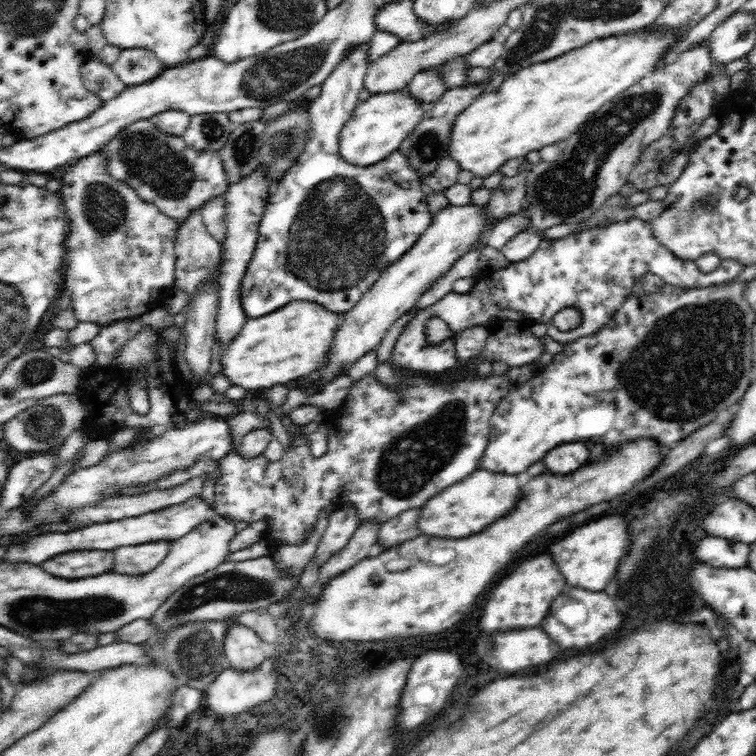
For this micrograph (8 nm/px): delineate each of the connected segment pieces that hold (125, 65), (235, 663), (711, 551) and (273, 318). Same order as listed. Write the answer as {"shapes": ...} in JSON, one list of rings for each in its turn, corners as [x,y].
{"shapes":[[[[145,48],[122,49],[111,67],[114,74],[129,87],[148,83],[166,69],[156,53]]],[[[243,624],[232,626],[224,638],[223,662],[232,670],[244,674],[254,672],[266,661],[266,650],[258,635]]],[[[707,536],[696,544],[694,550],[700,563],[716,568],[746,567],[749,545],[743,542],[731,542],[725,538]]],[[[294,301],[274,313],[248,318],[236,340],[223,348],[222,374],[244,388],[270,388],[318,373],[330,362],[330,350],[344,322],[344,312],[333,312],[318,302]]]]}

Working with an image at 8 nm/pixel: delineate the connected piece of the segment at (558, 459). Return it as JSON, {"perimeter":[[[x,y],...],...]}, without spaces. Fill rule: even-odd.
{"perimeter":[[[586,441],[561,443],[546,453],[546,471],[568,474],[582,466],[590,458],[590,447]]]}

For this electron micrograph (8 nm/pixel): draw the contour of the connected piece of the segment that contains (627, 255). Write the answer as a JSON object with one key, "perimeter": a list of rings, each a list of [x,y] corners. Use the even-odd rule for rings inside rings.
{"perimeter":[[[638,218],[628,220],[628,222],[609,224],[604,229],[593,229],[583,234],[570,234],[565,238],[558,238],[558,240],[543,239],[540,242],[540,246],[532,252],[532,256],[528,256],[526,260],[510,263],[502,271],[485,272],[484,276],[480,276],[477,283],[470,289],[470,292],[466,294],[449,294],[447,297],[432,304],[432,306],[419,310],[410,321],[410,324],[404,328],[404,332],[400,334],[398,342],[394,345],[394,350],[392,350],[390,361],[394,370],[429,373],[431,375],[446,372],[447,369],[452,369],[456,365],[459,359],[455,351],[454,341],[448,339],[437,345],[430,345],[426,341],[424,324],[432,316],[442,318],[453,332],[458,334],[463,330],[478,325],[486,325],[493,328],[500,323],[506,322],[506,312],[508,310],[515,310],[516,312],[522,312],[527,317],[527,320],[539,322],[546,326],[547,334],[550,338],[560,343],[570,343],[576,342],[578,338],[598,334],[610,322],[610,318],[614,318],[617,310],[633,296],[633,288],[636,286],[636,282],[648,274],[662,278],[668,286],[682,290],[696,290],[728,283],[736,278],[743,269],[744,266],[738,265],[734,261],[722,261],[714,272],[702,273],[698,271],[698,266],[694,261],[678,258],[677,254],[667,250],[666,246],[654,235],[650,221]],[[570,307],[576,307],[582,311],[584,314],[583,323],[577,329],[562,332],[554,326],[552,318],[554,318],[554,314],[560,312],[563,308]]]}

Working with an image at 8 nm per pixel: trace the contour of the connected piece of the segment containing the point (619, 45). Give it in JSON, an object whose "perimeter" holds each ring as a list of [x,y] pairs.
{"perimeter":[[[692,24],[676,30],[671,30],[666,25],[654,25],[654,28],[650,25],[650,28],[646,27],[636,32],[598,38],[565,52],[558,58],[530,64],[506,76],[499,91],[482,94],[456,116],[450,134],[448,155],[458,161],[462,169],[471,170],[476,176],[484,179],[496,173],[498,168],[510,159],[526,157],[528,152],[538,151],[548,144],[567,141],[587,121],[587,118],[598,112],[606,102],[614,100],[618,94],[636,85],[638,80],[654,73],[664,62],[666,54],[682,40],[689,28],[692,28]]]}

